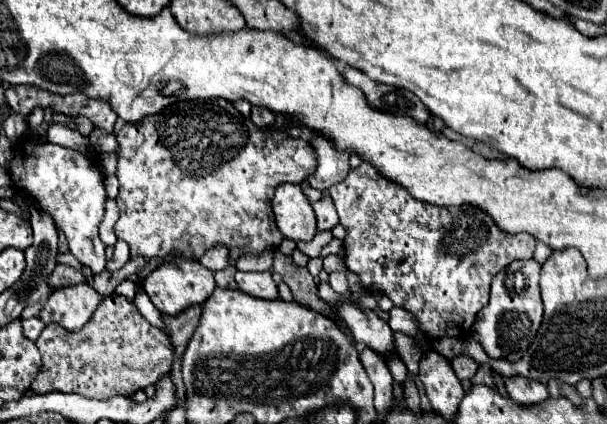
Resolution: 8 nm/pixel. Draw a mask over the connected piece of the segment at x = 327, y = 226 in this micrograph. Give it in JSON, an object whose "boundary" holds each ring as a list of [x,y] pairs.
{"boundary":[[[322,197],[320,201],[312,203],[316,219],[318,219],[318,231],[330,231],[338,225],[338,213],[332,205],[332,197]]]}

